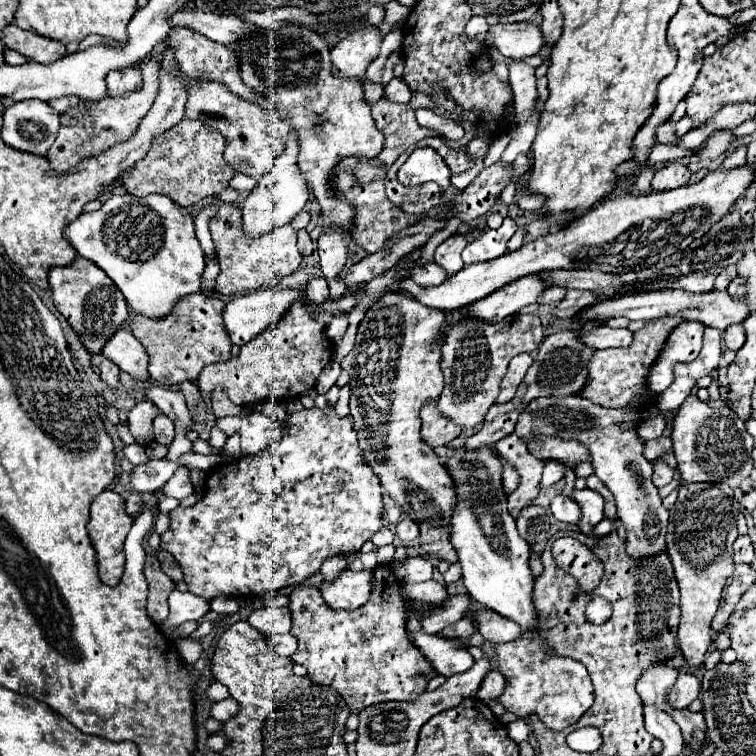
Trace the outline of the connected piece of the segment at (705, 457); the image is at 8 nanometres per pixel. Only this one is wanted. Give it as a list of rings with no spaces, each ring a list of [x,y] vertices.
[[[689,396],[673,418],[671,440],[673,452],[677,456],[681,486],[691,482],[721,482],[731,488],[737,488],[753,470],[751,450],[755,442],[745,430],[743,420],[727,406],[709,408],[697,396]]]

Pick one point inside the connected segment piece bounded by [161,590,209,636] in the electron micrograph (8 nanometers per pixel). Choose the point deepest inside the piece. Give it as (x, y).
(183, 606)

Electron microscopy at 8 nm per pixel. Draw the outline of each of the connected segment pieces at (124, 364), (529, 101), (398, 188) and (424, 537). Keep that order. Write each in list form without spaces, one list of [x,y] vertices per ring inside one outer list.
[[[127,328],[119,330],[119,334],[115,334],[111,342],[107,342],[107,346],[103,348],[103,356],[109,358],[123,372],[129,372],[135,380],[149,382],[149,374],[147,374],[149,356],[143,344]]]
[[[523,60],[519,62],[513,62],[509,66],[509,84],[513,88],[513,108],[515,108],[515,132],[513,132],[513,138],[509,142],[509,146],[505,148],[503,156],[501,156],[501,162],[503,166],[511,166],[513,160],[517,158],[519,152],[529,152],[531,148],[531,142],[535,140],[535,132],[537,132],[537,122],[539,122],[539,112],[535,110],[535,104],[537,104],[537,86],[535,86],[535,68],[525,64]]]
[[[397,158],[397,162],[389,168],[387,172],[387,178],[385,178],[385,192],[387,192],[387,198],[393,206],[399,206],[403,212],[407,214],[423,214],[427,212],[429,208],[433,206],[439,206],[443,200],[441,200],[441,190],[439,186],[427,182],[427,184],[421,184],[421,186],[415,186],[415,188],[409,188],[409,186],[403,186],[399,180],[397,180],[397,170],[399,166],[405,162],[407,158]]]
[[[385,294],[379,302],[375,302],[367,312],[365,312],[365,318],[361,320],[359,324],[359,332],[357,332],[357,344],[353,346],[353,350],[341,360],[341,368],[347,370],[351,374],[351,380],[349,380],[349,388],[351,388],[351,416],[355,420],[355,430],[359,434],[359,446],[363,450],[363,456],[367,458],[367,464],[375,470],[375,474],[379,476],[381,480],[381,486],[383,490],[403,508],[403,512],[417,522],[421,534],[419,534],[419,546],[421,550],[431,556],[431,558],[437,558],[437,560],[445,560],[449,564],[455,564],[457,562],[457,552],[453,548],[453,544],[449,542],[449,534],[451,534],[451,516],[453,516],[453,510],[457,506],[457,494],[455,494],[455,482],[449,474],[449,470],[445,468],[445,464],[439,460],[439,456],[433,452],[433,448],[429,448],[425,442],[421,442],[419,438],[419,432],[421,432],[421,416],[419,416],[419,410],[423,404],[427,402],[437,402],[439,396],[441,396],[441,390],[443,390],[443,372],[439,370],[439,362],[441,362],[441,342],[443,342],[443,330],[445,330],[445,312],[437,312],[437,310],[431,310],[427,306],[423,306],[421,302],[415,302],[415,298],[407,298],[407,294]]]

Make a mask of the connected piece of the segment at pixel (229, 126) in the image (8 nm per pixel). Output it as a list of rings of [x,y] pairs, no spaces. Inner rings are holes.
[[[181,74],[181,78],[187,90],[185,116],[215,126],[227,138],[225,160],[237,172],[251,176],[255,180],[267,174],[267,170],[271,170],[273,166],[273,160],[283,152],[291,126],[283,122],[275,112],[269,112],[255,102],[243,102],[243,98],[235,98],[235,94],[231,94],[219,82],[209,82],[209,80],[201,82],[197,78],[189,78],[187,74]]]

